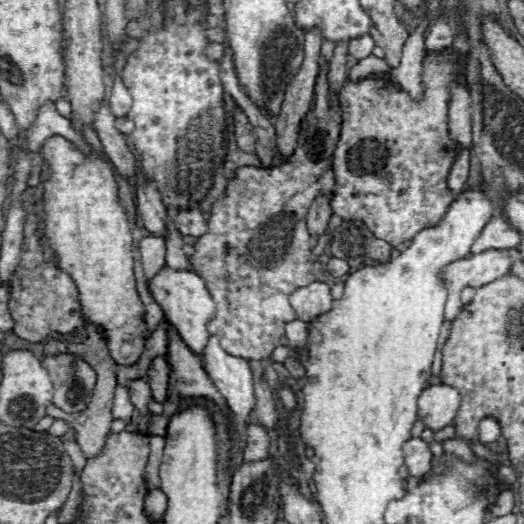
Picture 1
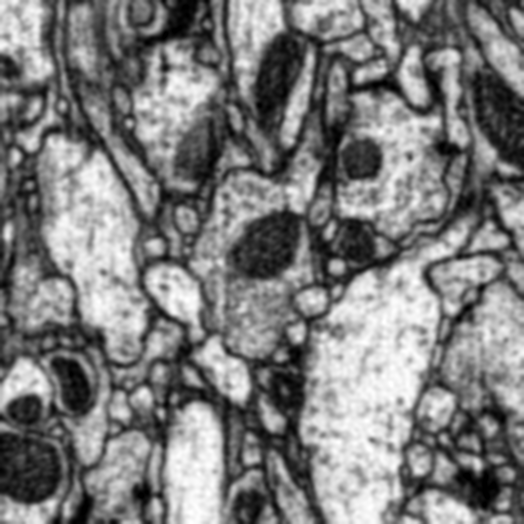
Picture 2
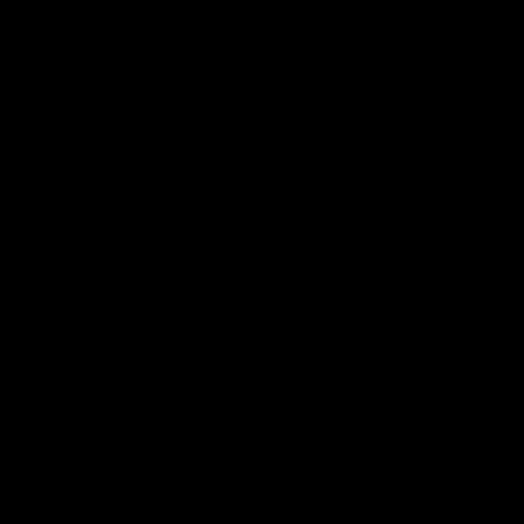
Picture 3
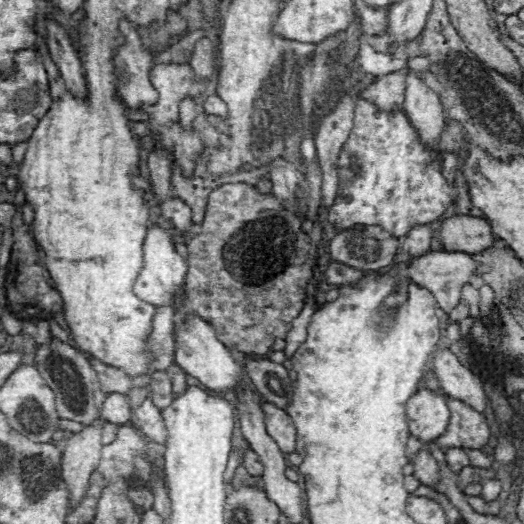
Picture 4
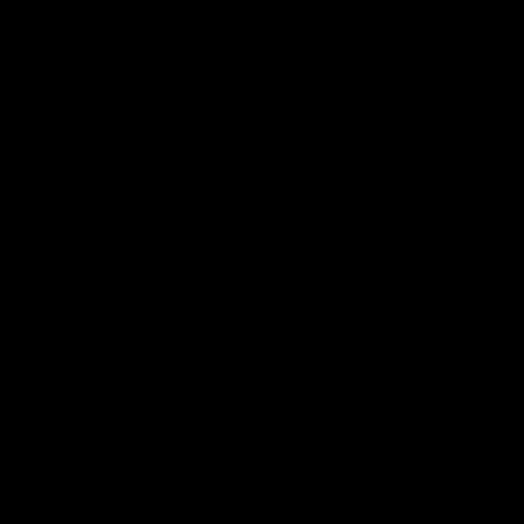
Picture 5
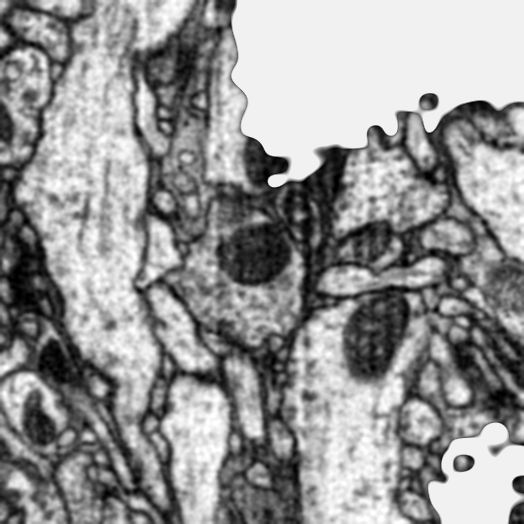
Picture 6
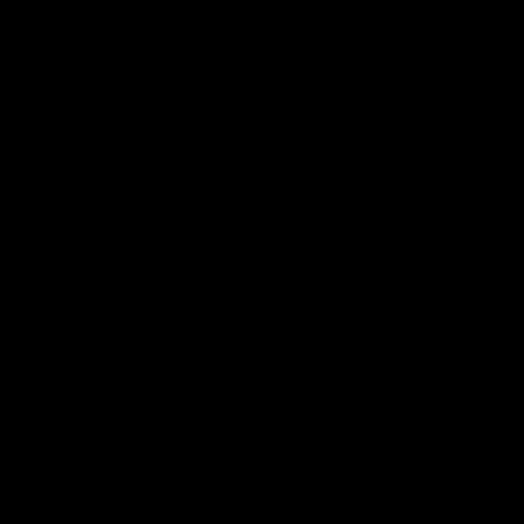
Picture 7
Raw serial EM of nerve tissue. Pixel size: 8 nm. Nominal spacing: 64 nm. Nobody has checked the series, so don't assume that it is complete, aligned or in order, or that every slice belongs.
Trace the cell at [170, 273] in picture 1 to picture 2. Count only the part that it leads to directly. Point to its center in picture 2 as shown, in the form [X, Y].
[181, 297]

